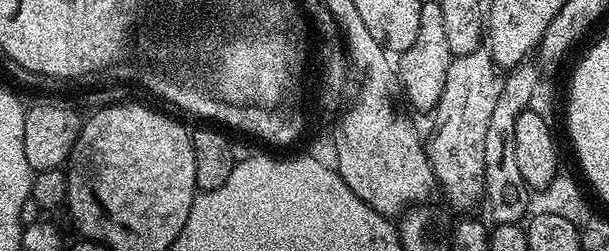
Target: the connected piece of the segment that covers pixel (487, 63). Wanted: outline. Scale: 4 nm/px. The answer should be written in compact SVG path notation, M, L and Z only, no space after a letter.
M485 48L472 51L472 55L460 55L451 60L448 79L444 83L444 95L437 112L442 113L438 130L426 145L426 155L434 172L437 188L450 200L454 209L470 209L483 200L486 191L484 175L484 139L488 136L488 122L496 99L500 99L503 74L498 64Z

